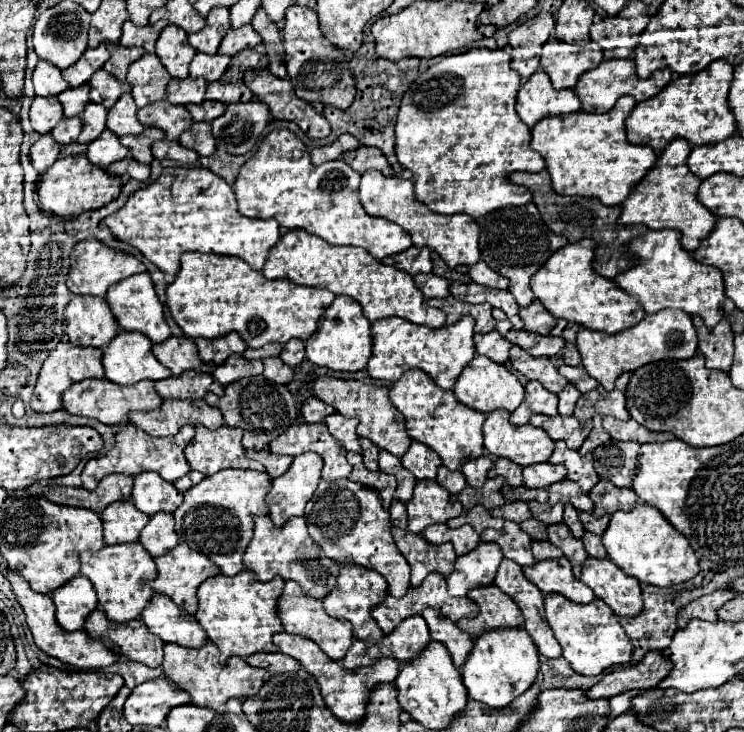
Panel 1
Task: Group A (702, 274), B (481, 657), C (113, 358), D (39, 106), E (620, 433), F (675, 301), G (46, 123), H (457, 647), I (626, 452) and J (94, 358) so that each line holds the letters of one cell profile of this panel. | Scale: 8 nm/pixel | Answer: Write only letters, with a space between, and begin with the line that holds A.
A F
B
C
D G
E
H
I
J

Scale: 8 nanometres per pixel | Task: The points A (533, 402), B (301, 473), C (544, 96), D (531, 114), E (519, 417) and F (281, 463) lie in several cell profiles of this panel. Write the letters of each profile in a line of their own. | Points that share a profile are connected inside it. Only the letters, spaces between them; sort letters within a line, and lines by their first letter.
A E
B
C D
F

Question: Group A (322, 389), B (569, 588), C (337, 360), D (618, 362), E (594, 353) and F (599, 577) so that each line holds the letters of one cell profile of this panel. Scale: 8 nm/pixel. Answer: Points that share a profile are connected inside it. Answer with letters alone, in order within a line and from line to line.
A
B
C
D E
F

